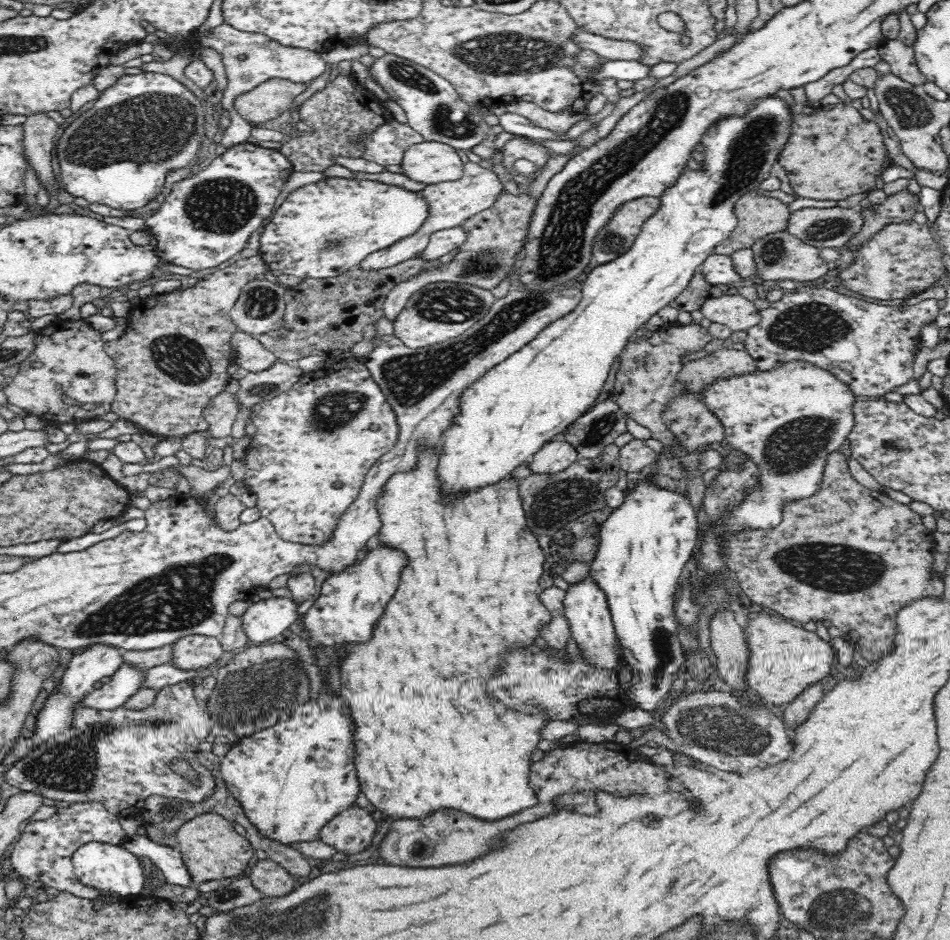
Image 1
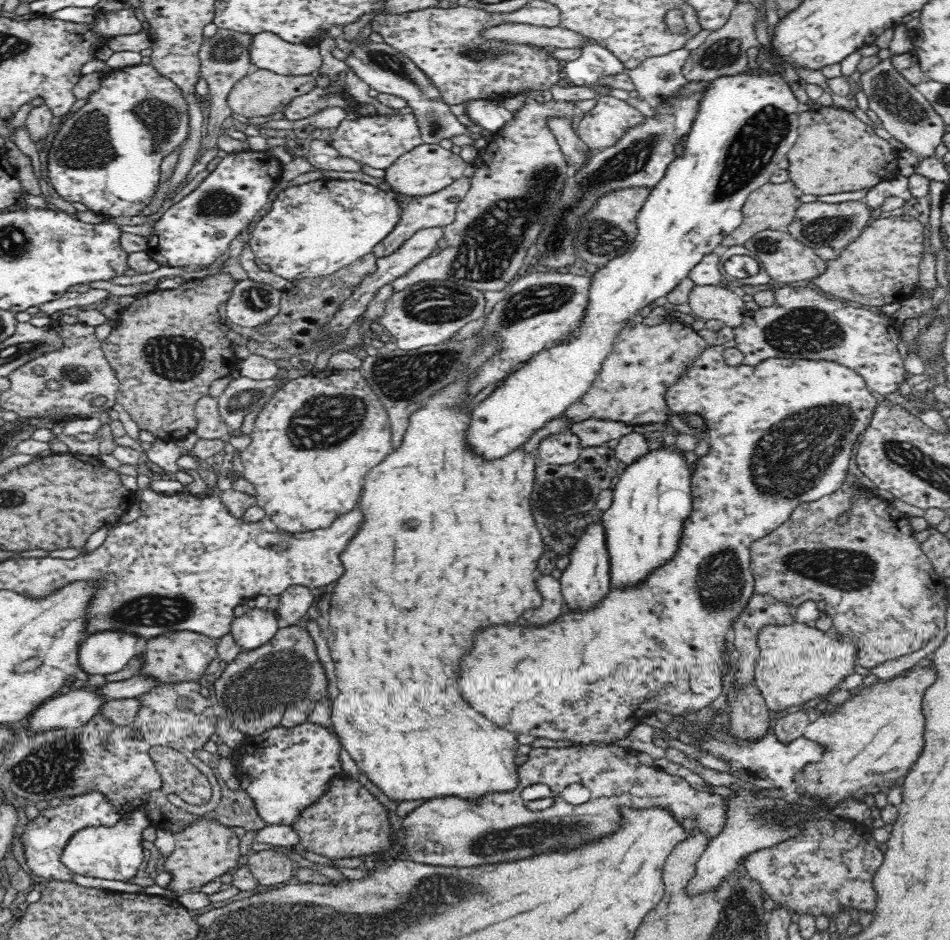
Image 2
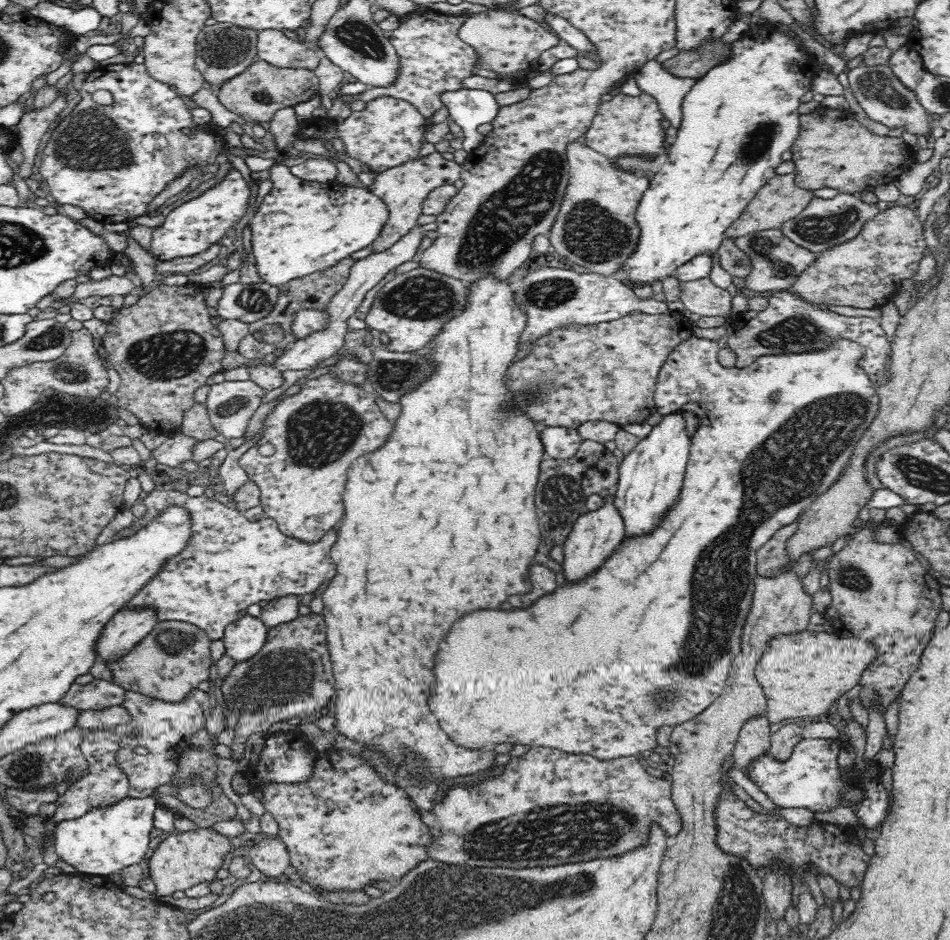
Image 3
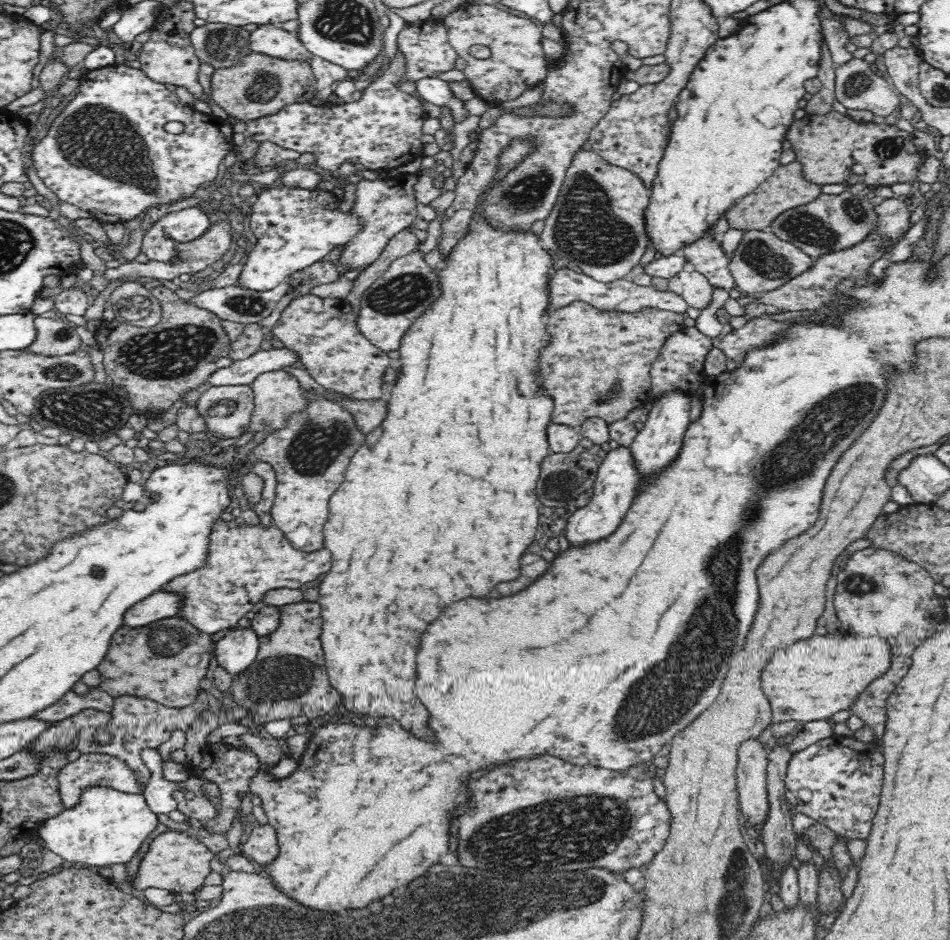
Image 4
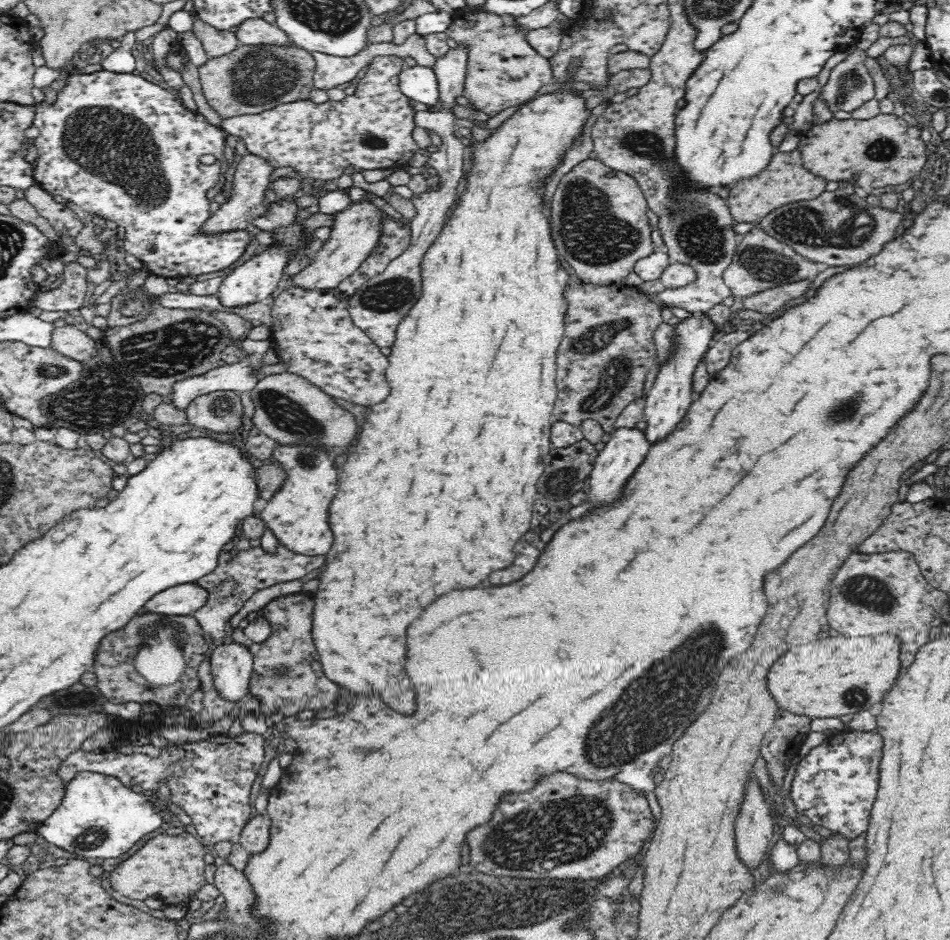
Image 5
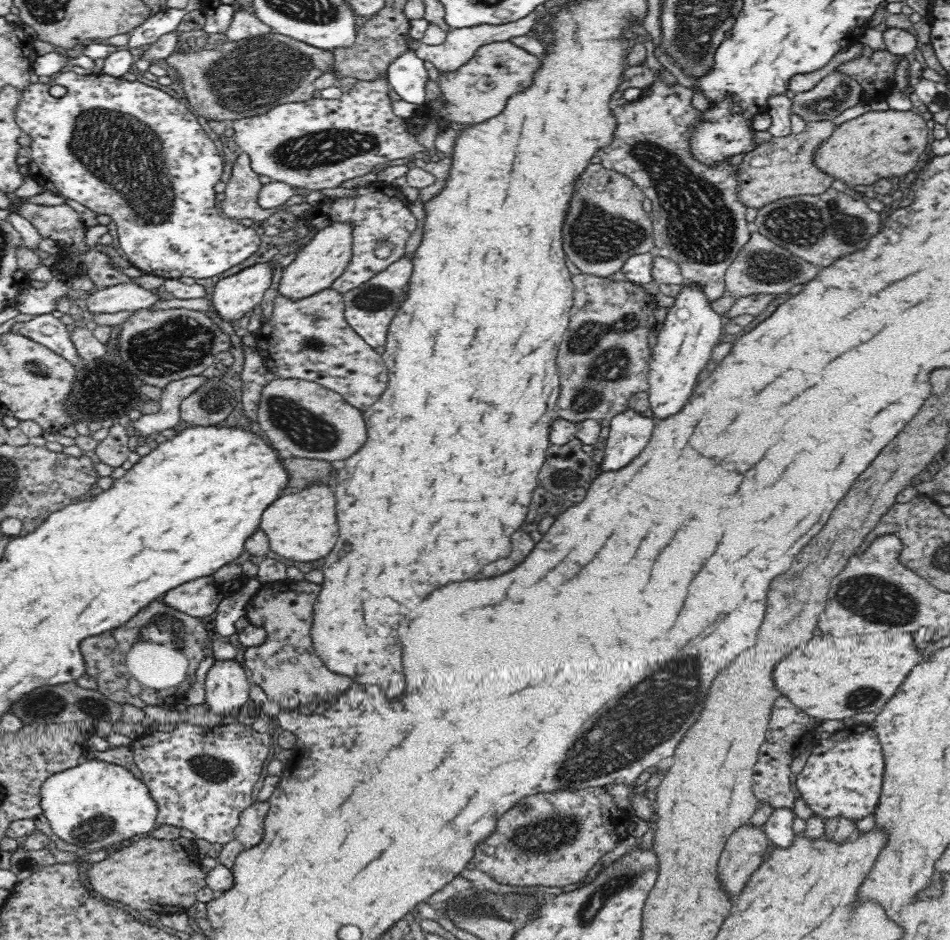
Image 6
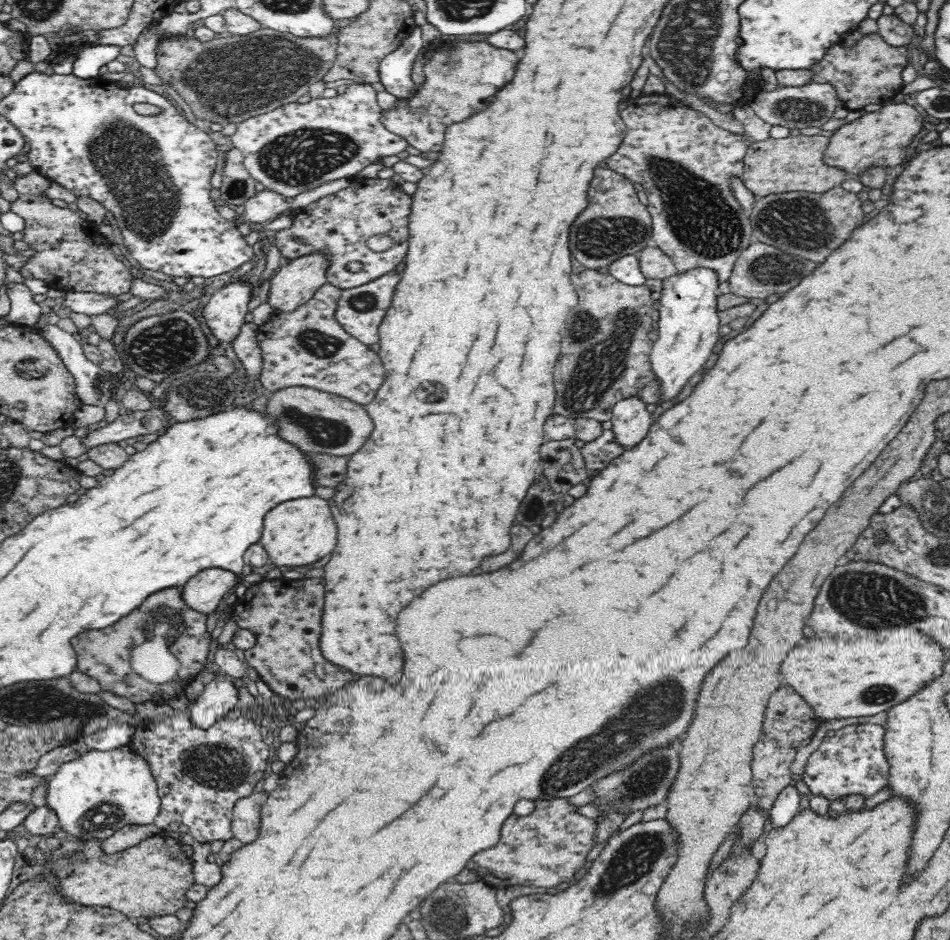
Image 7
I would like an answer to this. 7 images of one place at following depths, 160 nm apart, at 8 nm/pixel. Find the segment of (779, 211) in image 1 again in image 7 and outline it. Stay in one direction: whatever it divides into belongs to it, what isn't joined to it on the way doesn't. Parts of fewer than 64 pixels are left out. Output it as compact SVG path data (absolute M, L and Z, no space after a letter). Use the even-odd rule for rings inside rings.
M798 135L786 138L768 137L763 141L755 141L746 151L744 170L741 179L748 190L756 197L774 194L776 192L826 192L840 186L849 175L841 168L828 166L823 160L823 154L828 146L829 138L823 135Z

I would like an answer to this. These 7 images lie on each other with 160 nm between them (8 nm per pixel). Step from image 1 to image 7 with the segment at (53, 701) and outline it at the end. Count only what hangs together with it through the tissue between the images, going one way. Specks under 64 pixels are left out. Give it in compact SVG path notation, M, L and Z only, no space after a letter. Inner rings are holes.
M208 568L190 578L180 589L184 596L184 603L190 609L207 615L208 612L218 609L224 594L233 588L236 589L240 584L245 587L250 586L242 576L231 570Z

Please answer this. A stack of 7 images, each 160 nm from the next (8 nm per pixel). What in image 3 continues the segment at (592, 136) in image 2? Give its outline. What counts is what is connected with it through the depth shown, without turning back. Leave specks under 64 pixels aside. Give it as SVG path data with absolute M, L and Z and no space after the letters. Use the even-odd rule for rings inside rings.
M618 93L612 100L604 101L598 107L595 117L592 126L585 134L585 145L600 154L611 160L626 155L652 160L665 156L667 152L664 147L666 129L663 129L663 121L666 120L666 117L653 96L642 93L639 97L629 97L626 94Z

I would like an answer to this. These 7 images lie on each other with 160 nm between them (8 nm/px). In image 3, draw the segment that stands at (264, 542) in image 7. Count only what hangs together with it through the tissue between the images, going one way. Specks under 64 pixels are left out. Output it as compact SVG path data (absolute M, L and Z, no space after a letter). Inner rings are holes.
M323 371L308 377L304 384L302 385L302 390L298 394L291 395L288 398L282 400L278 403L266 416L263 421L263 435L261 436L258 444L254 445L252 448L249 448L245 454L240 458L239 464L244 471L247 472L249 480L255 482L261 490L261 507L263 511L267 514L268 517L273 518L279 529L286 536L298 539L304 543L315 543L321 540L321 538L330 532L330 528L334 528L338 524L338 520L344 516L344 503L342 503L342 492L344 492L344 484L346 484L346 470L348 466L362 454L368 454L376 448L380 448L386 438L390 436L392 432L392 426L390 426L390 420L388 420L380 410L380 407L376 405L375 395L370 391L365 392L356 386L347 386L342 382L337 382L330 373L324 373ZM259 444L272 444L276 449L276 452L272 456L260 456L258 453Z

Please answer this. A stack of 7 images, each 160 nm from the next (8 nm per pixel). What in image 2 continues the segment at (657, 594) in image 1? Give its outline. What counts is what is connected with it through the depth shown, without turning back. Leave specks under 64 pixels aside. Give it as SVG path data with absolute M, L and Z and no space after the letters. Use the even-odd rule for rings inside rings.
M668 439L665 446L649 449L646 455L639 457L633 464L624 466L622 474L618 476L618 482L611 488L611 505L601 517L610 553L611 586L636 584L638 580L646 578L648 572L654 570L658 564L664 564L674 556L676 544L682 534L682 524L692 510L691 473L687 460L681 453L684 453L684 450L672 446L672 440Z

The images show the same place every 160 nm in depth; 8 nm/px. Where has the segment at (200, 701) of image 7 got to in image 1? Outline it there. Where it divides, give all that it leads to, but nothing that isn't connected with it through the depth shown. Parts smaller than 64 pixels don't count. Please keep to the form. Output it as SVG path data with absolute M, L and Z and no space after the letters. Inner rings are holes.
M274 597L253 603L241 616L242 630L249 644L260 645L288 630L298 618L299 609L295 601L288 598Z

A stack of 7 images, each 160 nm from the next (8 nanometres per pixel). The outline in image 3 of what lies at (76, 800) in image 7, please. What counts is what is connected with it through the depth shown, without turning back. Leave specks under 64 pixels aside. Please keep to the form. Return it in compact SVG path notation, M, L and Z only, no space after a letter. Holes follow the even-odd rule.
M155 790L144 798L126 796L112 805L92 807L84 817L54 824L52 837L58 856L74 866L80 875L104 877L142 862L148 850L150 833L155 828L154 812L158 804Z

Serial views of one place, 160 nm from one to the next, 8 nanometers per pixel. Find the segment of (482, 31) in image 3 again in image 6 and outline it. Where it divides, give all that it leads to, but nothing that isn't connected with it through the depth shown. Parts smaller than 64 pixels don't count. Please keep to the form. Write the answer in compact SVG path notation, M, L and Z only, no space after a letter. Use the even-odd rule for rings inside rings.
M510 41L491 42L478 47L474 56L457 70L438 70L436 83L441 95L436 102L441 102L440 108L433 109L431 102L418 105L418 110L413 116L405 120L406 131L417 138L430 120L436 121L439 129L449 128L453 123L470 125L474 122L485 122L504 110L508 98L532 84L532 74L536 68L538 57Z

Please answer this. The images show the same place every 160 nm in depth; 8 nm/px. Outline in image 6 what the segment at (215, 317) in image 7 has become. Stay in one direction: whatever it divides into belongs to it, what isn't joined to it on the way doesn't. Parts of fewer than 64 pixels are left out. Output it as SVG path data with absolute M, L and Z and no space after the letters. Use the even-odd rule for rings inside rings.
M260 263L219 280L213 287L213 307L224 322L230 324L244 318L254 306L262 302L266 288L272 284L273 263Z

